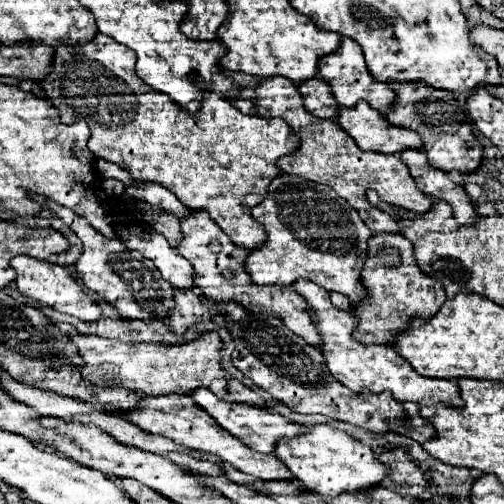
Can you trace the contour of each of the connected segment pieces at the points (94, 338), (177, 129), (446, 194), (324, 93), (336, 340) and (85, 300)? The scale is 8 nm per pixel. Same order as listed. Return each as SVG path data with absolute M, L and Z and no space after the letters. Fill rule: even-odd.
M206 331L196 335L196 339L180 345L164 345L164 343L122 343L118 339L106 339L98 335L80 335L80 333L70 333L70 341L78 347L78 353L84 361L80 367L80 373L84 375L86 381L94 385L112 385L116 381L118 387L138 391L144 395L168 395L168 393L190 393L190 389L196 387L206 387L210 389L218 399L224 399L226 393L226 377L220 367L220 349L222 341L216 331Z
M94 35L94 39L82 45L56 45L52 55L50 73L38 83L52 105L60 111L62 123L70 125L86 119L90 127L90 151L126 169L136 181L154 181L172 191L186 207L204 209L214 223L230 237L238 247L254 249L264 241L264 229L250 217L250 209L262 201L270 181L280 173L276 167L278 157L290 155L298 149L300 141L290 125L282 119L262 119L258 115L244 115L228 99L214 91L208 91L202 99L200 111L182 111L178 103L170 101L166 93L154 91L134 71L136 53L124 45L118 45L108 35Z
M404 149L404 151L400 151L400 159L410 169L410 175L416 181L418 189L432 199L446 201L452 207L454 219L460 225L468 225L470 221L476 221L472 203L470 203L464 187L454 183L446 171L434 169L420 149Z
M314 77L310 81L304 81L298 85L298 91L304 99L304 107L320 119L334 119L338 113L338 103L334 101L330 85L322 81L320 77Z
M298 279L292 283L296 293L302 293L308 307L312 309L312 323L320 335L318 349L326 361L328 371L336 381L346 385L352 391L370 389L372 393L390 391L396 401L414 401L418 405L462 405L462 399L458 397L458 385L452 379L430 379L422 377L412 369L408 361L404 361L390 345L364 345L350 337L350 329L354 329L354 317L350 317L350 311L338 311L332 307L328 291L314 285L312 281Z
M16 255L10 261L10 265L16 269L16 287L24 297L30 297L38 301L40 305L48 305L60 313L68 313L82 321L96 321L100 317L100 309L94 303L94 299L76 283L76 279L70 275L68 269L50 261L28 257L28 255Z

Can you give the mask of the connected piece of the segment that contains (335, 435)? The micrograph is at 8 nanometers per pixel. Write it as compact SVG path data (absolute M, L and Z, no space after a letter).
M326 423L312 425L308 427L308 431L292 439L278 441L274 455L290 469L296 481L300 481L304 487L324 497L336 497L342 491L352 493L358 489L374 487L382 483L388 475L388 469L374 457L368 445L362 445L360 441L352 439L348 433L332 429Z

